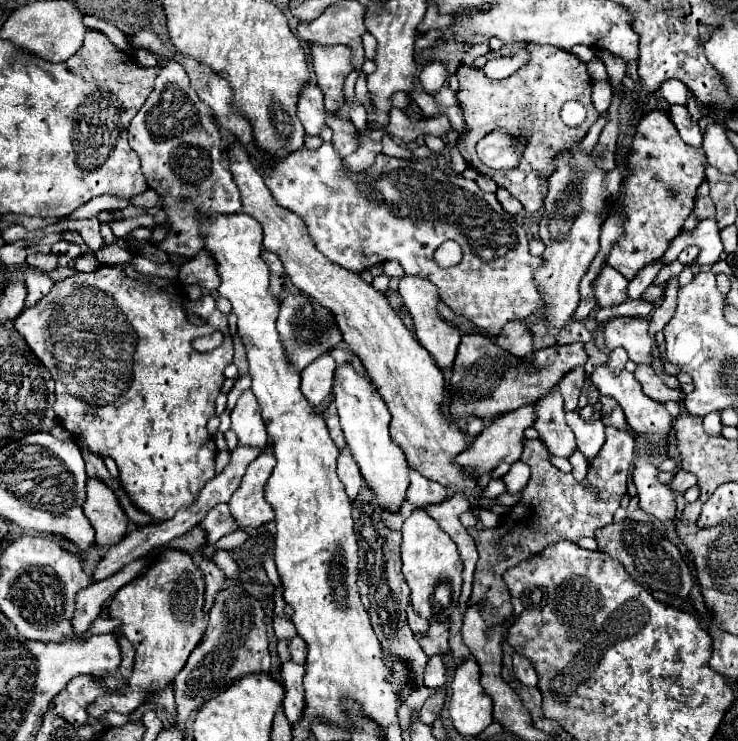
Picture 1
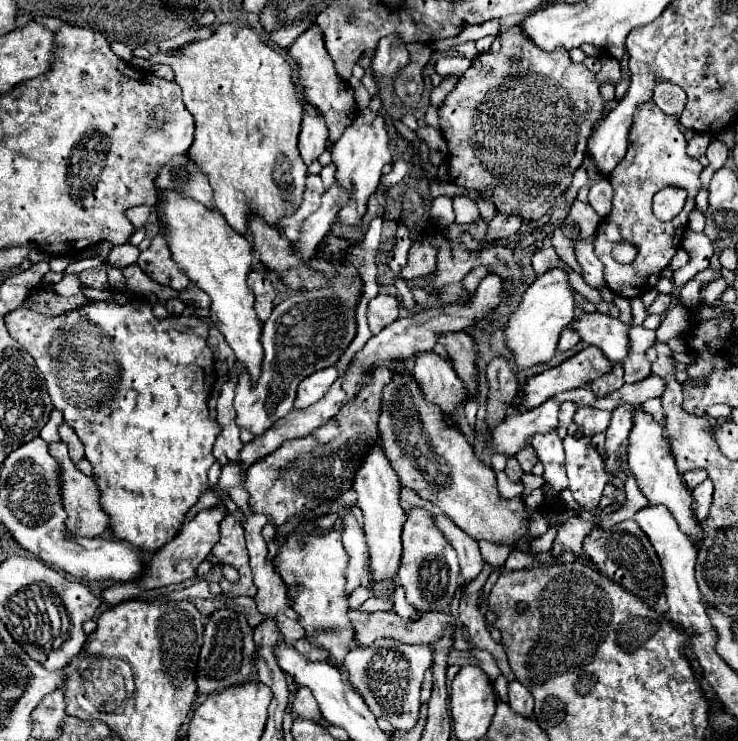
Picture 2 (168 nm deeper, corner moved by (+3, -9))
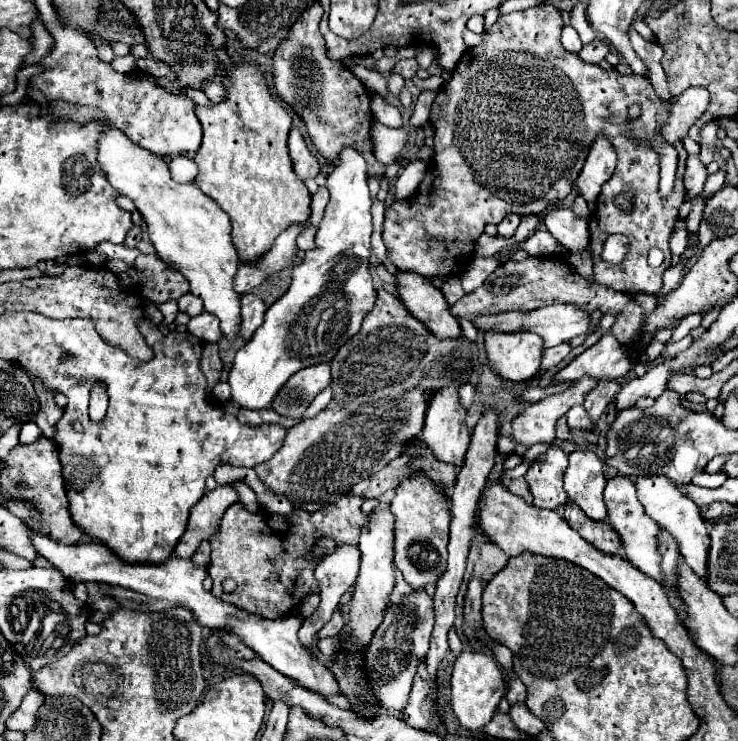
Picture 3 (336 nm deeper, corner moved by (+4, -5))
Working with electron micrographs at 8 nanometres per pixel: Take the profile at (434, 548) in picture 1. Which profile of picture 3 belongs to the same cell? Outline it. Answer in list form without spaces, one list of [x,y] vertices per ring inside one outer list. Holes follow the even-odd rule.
[[[407,475],[399,477],[399,485],[389,507],[395,515],[393,561],[397,569],[401,569],[405,581],[413,589],[423,589],[427,583],[437,583],[447,565],[447,541],[451,521],[447,495],[437,491],[437,485],[421,475]]]

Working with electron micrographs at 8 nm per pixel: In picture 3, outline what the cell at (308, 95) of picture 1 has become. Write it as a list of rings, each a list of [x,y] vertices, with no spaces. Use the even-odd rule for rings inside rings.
[[[291,129],[289,133],[289,157],[293,161],[293,171],[301,181],[315,179],[319,173],[317,157],[307,149],[301,133],[297,129]]]

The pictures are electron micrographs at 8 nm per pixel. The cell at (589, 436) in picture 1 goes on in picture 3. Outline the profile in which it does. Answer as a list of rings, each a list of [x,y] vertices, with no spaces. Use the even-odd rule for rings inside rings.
[[[575,449],[569,455],[569,467],[565,471],[565,491],[569,501],[577,503],[593,521],[605,521],[607,509],[603,503],[603,489],[603,463],[597,453],[589,449]]]

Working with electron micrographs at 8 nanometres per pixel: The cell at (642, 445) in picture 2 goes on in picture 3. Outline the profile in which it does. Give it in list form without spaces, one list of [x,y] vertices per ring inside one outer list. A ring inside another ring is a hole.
[[[639,477],[635,481],[635,487],[637,487],[639,501],[645,507],[645,513],[661,529],[671,533],[671,537],[679,545],[679,553],[683,555],[685,563],[693,569],[693,573],[697,573],[697,577],[705,579],[707,577],[707,559],[709,559],[709,527],[707,527],[705,519],[701,517],[699,507],[689,497],[679,493],[677,485],[673,485],[667,477]]]

